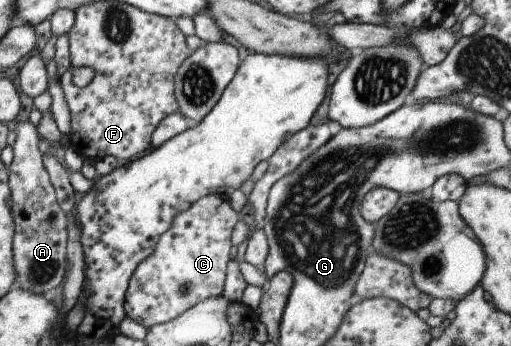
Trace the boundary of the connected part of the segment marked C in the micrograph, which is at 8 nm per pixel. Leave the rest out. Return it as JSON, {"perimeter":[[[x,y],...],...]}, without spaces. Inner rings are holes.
{"perimeter":[[[215,194],[199,198],[184,212],[175,215],[170,228],[157,240],[153,253],[136,266],[129,278],[123,304],[125,316],[147,329],[180,316],[199,302],[224,294],[230,232],[237,220],[238,213],[232,210],[227,198]]]}

